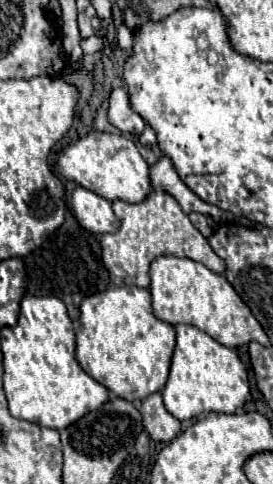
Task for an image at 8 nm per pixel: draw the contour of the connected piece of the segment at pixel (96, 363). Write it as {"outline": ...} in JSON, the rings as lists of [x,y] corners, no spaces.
{"outline":[[[111,287],[103,293],[95,293],[81,303],[81,329],[77,331],[77,361],[87,375],[97,383],[107,387],[121,399],[137,401],[145,399],[151,393],[159,393],[169,377],[171,355],[175,349],[175,329],[159,321],[151,309],[151,293],[143,287]]]}

